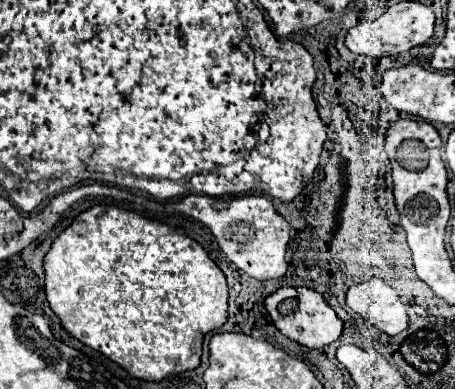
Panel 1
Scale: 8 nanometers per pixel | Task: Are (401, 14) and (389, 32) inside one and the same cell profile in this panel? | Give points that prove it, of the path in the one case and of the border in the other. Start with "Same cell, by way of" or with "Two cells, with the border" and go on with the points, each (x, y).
Same cell, by way of (398, 23)

